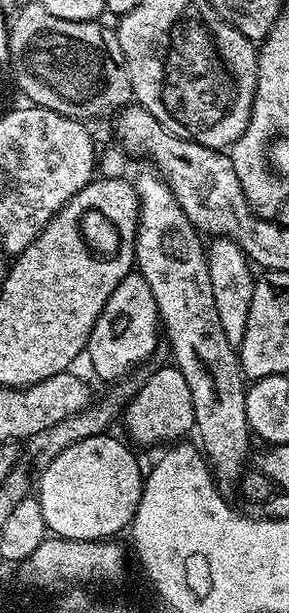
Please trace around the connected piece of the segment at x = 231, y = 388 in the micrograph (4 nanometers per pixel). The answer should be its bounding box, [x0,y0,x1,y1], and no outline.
[135,170,251,493]

